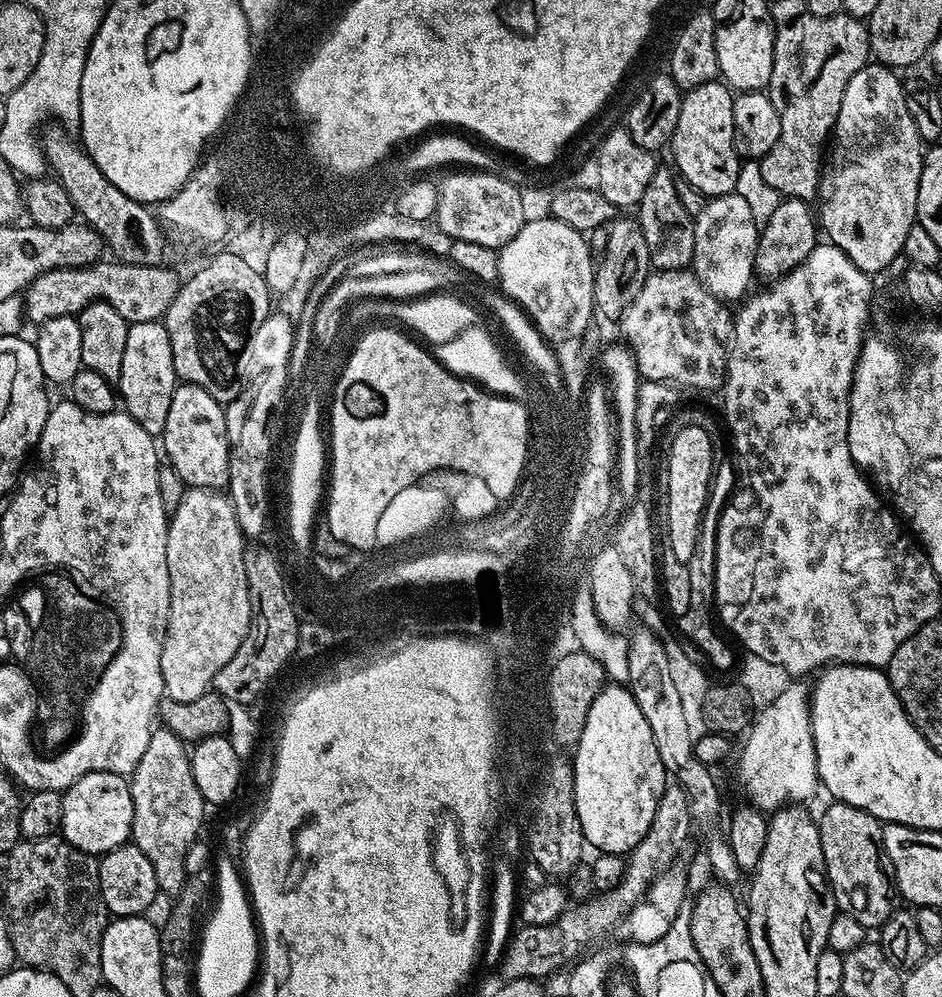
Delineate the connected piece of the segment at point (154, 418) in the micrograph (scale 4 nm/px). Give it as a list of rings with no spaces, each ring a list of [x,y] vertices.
[[[160,320],[129,323],[126,334],[126,350],[122,354],[122,374],[118,381],[118,396],[123,411],[146,430],[153,438],[164,435],[166,414],[170,414],[170,398],[178,377],[174,370],[174,354],[170,350],[170,334]]]

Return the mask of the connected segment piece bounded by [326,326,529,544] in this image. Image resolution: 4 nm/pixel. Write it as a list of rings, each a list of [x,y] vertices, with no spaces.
[[[369,327],[365,336],[355,341],[363,351],[352,356],[344,381],[338,384],[336,469],[330,472],[332,489],[329,487],[326,492],[326,513],[330,516],[332,532],[336,532],[339,540],[348,540],[348,544],[372,544],[372,528],[378,526],[382,512],[394,499],[396,488],[417,480],[420,472],[428,472],[428,468],[448,464],[467,472],[480,472],[492,484],[496,496],[507,492],[510,482],[520,480],[524,473],[529,442],[528,411],[524,405],[448,372],[427,347],[419,348],[412,340],[404,344],[394,329]]]

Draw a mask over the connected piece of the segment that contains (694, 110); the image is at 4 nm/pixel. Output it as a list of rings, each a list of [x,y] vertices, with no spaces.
[[[719,79],[711,80],[697,88],[687,89],[683,93],[678,114],[678,126],[674,126],[670,153],[676,159],[675,171],[682,180],[690,186],[698,189],[707,198],[713,196],[725,196],[736,191],[738,174],[742,163],[742,157],[736,151],[736,139],[734,138],[734,106],[732,105],[733,89]]]

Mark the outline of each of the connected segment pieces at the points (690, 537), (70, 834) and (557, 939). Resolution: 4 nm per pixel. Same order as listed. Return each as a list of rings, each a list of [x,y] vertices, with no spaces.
[[[688,426],[672,432],[672,445],[666,455],[666,476],[672,480],[672,544],[674,558],[688,563],[698,544],[699,528],[708,502],[709,489],[713,483],[714,459],[712,460],[713,433]]]
[[[91,772],[74,782],[63,793],[62,822],[59,835],[70,846],[99,857],[119,844],[129,843],[132,835],[134,802],[132,785],[125,777],[109,772]]]
[[[672,782],[664,789],[658,802],[658,810],[654,810],[654,822],[650,822],[650,830],[632,852],[627,853],[624,865],[624,877],[608,892],[593,895],[593,900],[585,904],[569,907],[553,924],[546,926],[517,927],[504,949],[502,974],[504,980],[518,978],[545,978],[551,972],[564,968],[581,959],[593,947],[595,940],[611,933],[617,924],[624,919],[637,903],[643,900],[652,883],[663,872],[677,863],[676,855],[684,848],[688,840],[688,831],[693,831],[692,815],[688,813],[688,800],[679,784]]]

